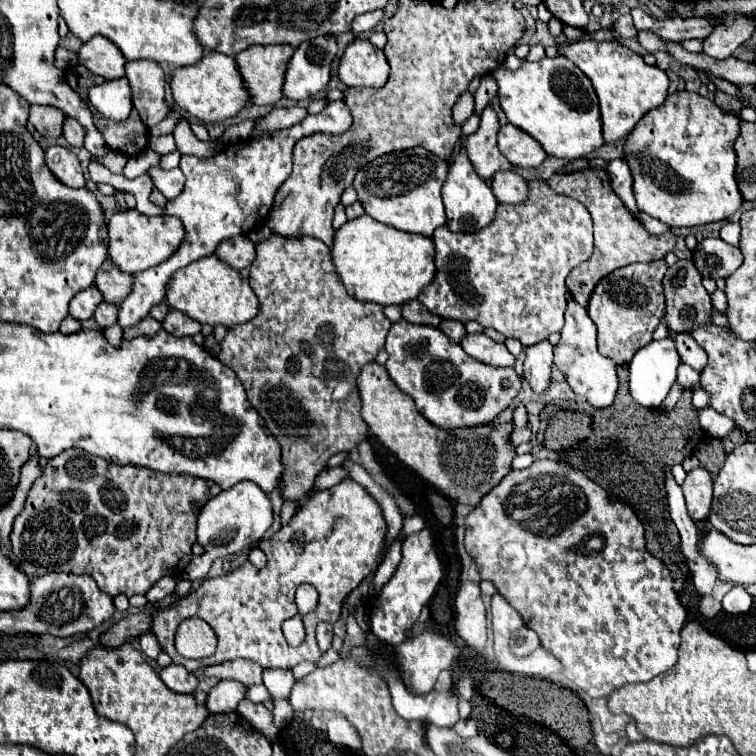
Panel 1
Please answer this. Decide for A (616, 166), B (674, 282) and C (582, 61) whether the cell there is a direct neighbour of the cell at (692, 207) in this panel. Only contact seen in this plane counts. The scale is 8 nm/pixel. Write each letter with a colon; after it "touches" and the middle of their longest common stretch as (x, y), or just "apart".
A: touches (632, 184)
B: apart
C: touches (645, 113)

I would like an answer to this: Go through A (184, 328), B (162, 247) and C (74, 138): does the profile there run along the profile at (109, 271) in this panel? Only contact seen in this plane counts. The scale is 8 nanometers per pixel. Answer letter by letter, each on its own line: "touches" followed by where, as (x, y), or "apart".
A: apart
B: touches (119, 268)
C: apart

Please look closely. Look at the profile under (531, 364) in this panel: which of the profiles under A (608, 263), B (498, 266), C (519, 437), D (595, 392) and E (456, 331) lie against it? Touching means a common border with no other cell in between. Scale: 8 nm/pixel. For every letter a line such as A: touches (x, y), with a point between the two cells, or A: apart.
A: apart
B: touches (535, 343)
C: apart
D: touches (552, 356)
E: apart

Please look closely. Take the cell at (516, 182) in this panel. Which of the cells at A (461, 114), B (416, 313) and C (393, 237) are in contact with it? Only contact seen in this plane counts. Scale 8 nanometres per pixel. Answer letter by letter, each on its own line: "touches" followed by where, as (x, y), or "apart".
A: apart
B: apart
C: apart

